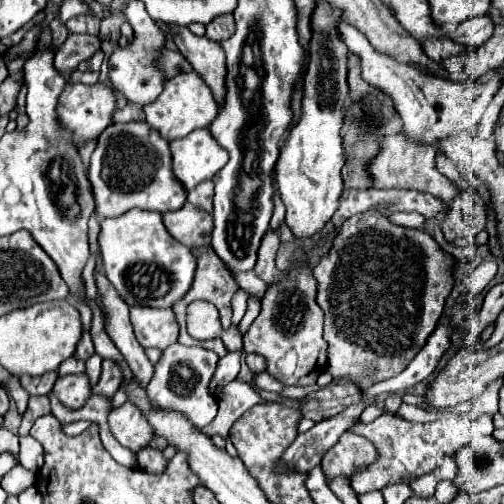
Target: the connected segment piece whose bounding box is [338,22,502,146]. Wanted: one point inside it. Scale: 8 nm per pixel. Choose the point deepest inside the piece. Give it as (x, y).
(431, 108)

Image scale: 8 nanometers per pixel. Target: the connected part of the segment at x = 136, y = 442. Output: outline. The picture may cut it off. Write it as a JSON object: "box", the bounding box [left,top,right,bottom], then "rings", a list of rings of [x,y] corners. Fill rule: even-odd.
{"box":[110,400,154,452],"rings":[[[130,400],[110,412],[110,432],[132,452],[142,450],[154,436],[152,427]]]}

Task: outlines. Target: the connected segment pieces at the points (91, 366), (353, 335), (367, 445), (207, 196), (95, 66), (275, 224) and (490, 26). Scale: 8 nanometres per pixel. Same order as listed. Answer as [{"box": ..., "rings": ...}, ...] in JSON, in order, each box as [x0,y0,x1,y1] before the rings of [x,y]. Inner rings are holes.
[{"box":[86,354,102,386],"rings":[[[94,354],[92,358],[86,360],[86,374],[90,380],[91,386],[95,386],[98,382],[98,374],[100,374],[100,364],[102,364],[102,358],[98,354]]]},{"box":[314,212,454,390],"rings":[[[366,212],[346,220],[332,250],[314,268],[314,280],[318,282],[316,302],[324,312],[328,372],[334,378],[348,378],[360,390],[400,374],[422,350],[442,318],[444,300],[452,290],[452,264],[454,258],[442,252],[426,232],[396,226],[384,214]]]},{"box":[322,430,378,484],"rings":[[[346,430],[338,444],[334,444],[334,448],[330,448],[322,458],[322,472],[328,484],[338,476],[346,476],[350,480],[358,468],[370,466],[374,460],[378,460],[378,450],[374,450],[372,442]]]},{"box":[188,180,214,212],"rings":[[[206,180],[206,182],[198,184],[198,188],[188,192],[188,202],[200,210],[212,212],[212,196],[214,196],[214,182]]]},{"box":[78,50,104,72],"rings":[[[98,50],[94,56],[90,56],[86,62],[82,62],[80,66],[78,66],[78,70],[94,70],[94,72],[98,72],[100,67],[102,66],[104,61],[104,52],[102,50]]]},{"box":[270,184,284,230],"rings":[[[274,184],[274,214],[270,218],[270,228],[280,230],[282,222],[284,222],[284,204],[282,204],[280,196],[278,196],[278,188]]]},{"box":[450,16,494,46],"rings":[[[476,16],[462,22],[454,32],[450,32],[450,40],[464,44],[464,46],[482,46],[488,40],[488,32],[494,32],[494,18],[492,16]]]}]

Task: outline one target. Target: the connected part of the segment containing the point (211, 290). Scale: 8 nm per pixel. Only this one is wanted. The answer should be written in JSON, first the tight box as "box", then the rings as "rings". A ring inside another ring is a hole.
{"box":[174,246,240,356],"rings":[[[210,246],[206,248],[196,248],[192,250],[196,260],[198,260],[198,268],[196,268],[196,276],[194,276],[194,284],[190,288],[190,292],[178,302],[174,304],[174,314],[178,318],[178,324],[180,324],[180,338],[178,342],[184,344],[184,346],[202,346],[202,348],[208,348],[208,350],[214,350],[218,356],[226,356],[226,348],[222,344],[220,338],[214,338],[214,340],[194,340],[188,332],[186,332],[186,306],[194,300],[206,300],[206,302],[212,302],[218,310],[220,310],[220,322],[222,322],[222,328],[228,328],[230,326],[230,318],[232,318],[232,308],[230,308],[230,300],[232,296],[240,290],[238,282],[234,280],[234,276],[228,272],[228,268],[218,260],[218,256],[214,254],[214,250]]]}

